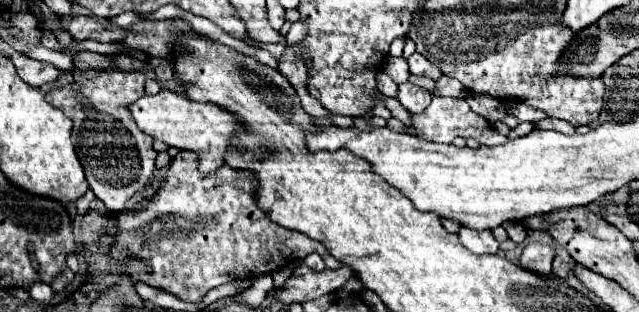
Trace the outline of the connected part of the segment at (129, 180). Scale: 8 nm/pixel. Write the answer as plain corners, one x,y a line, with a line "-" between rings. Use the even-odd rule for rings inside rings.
105,69
97,77
87,79
87,81
77,81
69,83
59,89
51,89
45,99
49,105
59,107
71,121
73,121
73,145
77,151
77,157
85,169
87,183
91,191
95,193
97,199
105,203
109,211
123,211
125,203
141,189
147,185
147,179
155,171
155,157
157,153
153,151
153,139
151,135
145,135
139,131
135,119
129,113
129,105
143,97
143,85
145,85
145,75
139,71
113,71

